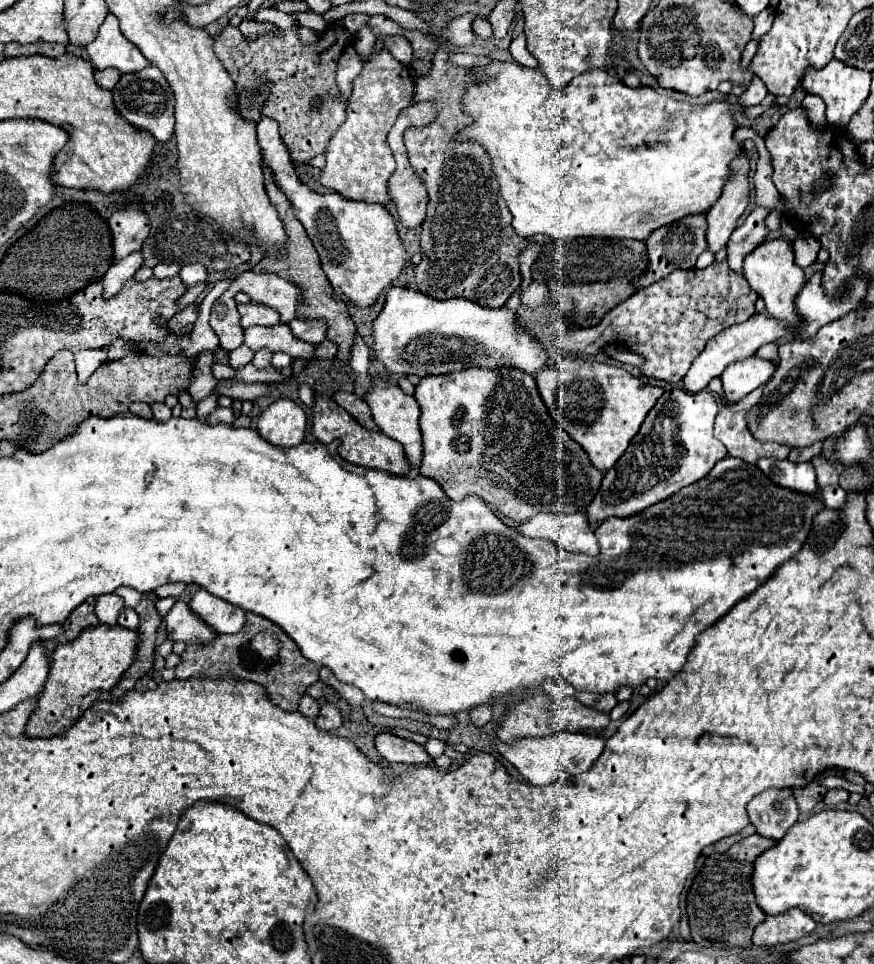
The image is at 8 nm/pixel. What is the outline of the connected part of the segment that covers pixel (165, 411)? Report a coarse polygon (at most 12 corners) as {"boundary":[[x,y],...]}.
{"boundary":[[153,404],[153,418],[167,422],[171,418],[171,408],[167,404]]}

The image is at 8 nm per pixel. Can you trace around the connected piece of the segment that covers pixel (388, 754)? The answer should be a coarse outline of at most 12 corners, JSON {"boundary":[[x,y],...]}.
{"boundary":[[393,734],[375,736],[375,748],[385,760],[393,762]]}

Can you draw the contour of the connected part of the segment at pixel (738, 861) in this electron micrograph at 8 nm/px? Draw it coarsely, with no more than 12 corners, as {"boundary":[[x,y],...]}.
{"boundary":[[753,834],[705,858],[687,894],[699,946],[751,948],[765,914]]}

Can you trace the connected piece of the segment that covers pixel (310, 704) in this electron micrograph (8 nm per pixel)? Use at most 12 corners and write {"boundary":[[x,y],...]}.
{"boundary":[[305,693],[298,710],[307,718],[315,720],[320,705]]}

